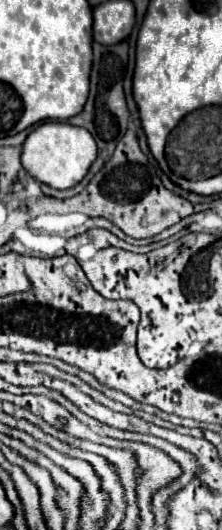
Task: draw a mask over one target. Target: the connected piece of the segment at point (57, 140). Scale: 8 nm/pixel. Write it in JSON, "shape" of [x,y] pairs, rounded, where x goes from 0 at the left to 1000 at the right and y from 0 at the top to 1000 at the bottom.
{"shape":[[[189,232],[171,236],[99,277],[99,315],[180,345],[207,345],[243,357],[315,357],[378,338],[405,311],[441,292],[432,266],[378,240],[333,240],[306,232]]]}

